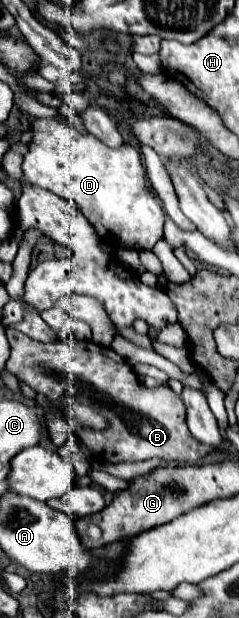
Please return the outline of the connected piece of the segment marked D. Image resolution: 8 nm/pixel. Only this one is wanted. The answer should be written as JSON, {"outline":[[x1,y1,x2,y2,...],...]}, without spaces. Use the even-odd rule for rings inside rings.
{"outline":[[37,118,31,122,29,130,33,136,21,158,21,170,29,184,41,186,75,204,75,208,87,218,105,244,129,250,151,250,163,238,163,206,161,200,151,192,141,154,135,146,121,144,121,148,109,148,93,134,77,132,67,124,65,118]]}

